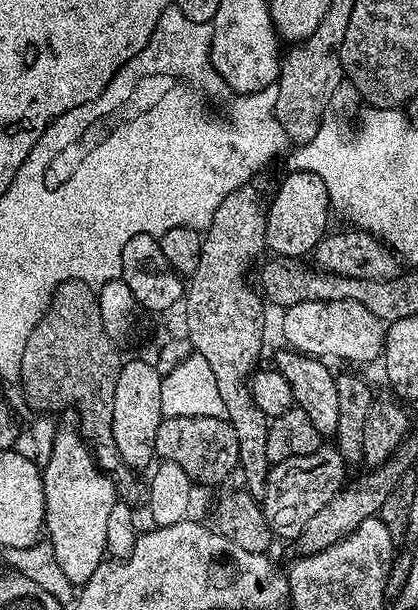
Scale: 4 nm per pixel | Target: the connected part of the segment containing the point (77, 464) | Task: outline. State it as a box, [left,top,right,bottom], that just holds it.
[42,427,117,586]

